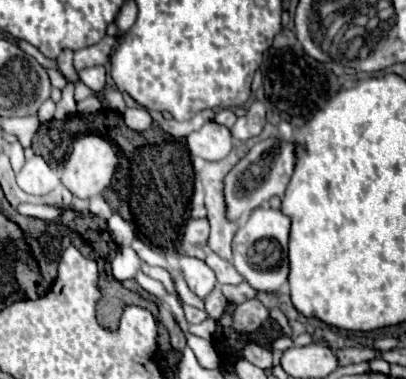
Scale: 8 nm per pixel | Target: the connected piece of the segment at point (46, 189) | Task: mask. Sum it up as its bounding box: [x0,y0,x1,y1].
[16,156,60,196]

